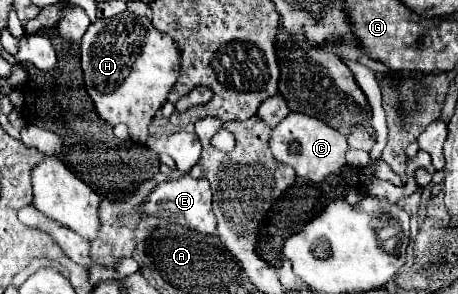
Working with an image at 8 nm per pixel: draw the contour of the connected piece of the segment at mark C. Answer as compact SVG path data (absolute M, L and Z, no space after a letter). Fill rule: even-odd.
M289 112L287 118L283 118L271 134L269 140L271 152L273 156L283 162L289 164L297 176L313 180L313 182L321 182L323 178L327 178L329 174L337 174L343 166L345 166L345 152L347 152L347 138L333 130L331 126L327 126L325 122L307 116L307 114L297 114L297 112ZM291 144L299 144L297 152L289 152Z

